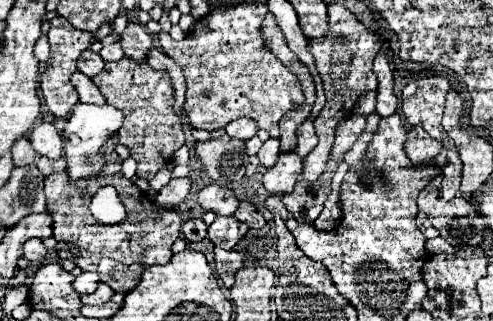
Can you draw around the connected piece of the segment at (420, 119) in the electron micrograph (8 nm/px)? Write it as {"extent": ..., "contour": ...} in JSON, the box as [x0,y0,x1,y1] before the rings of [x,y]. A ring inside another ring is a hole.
{"extent":[402,76,450,140],"contour":[[[426,76],[412,80],[402,90],[402,112],[404,120],[414,126],[422,124],[424,130],[436,138],[446,140],[446,132],[440,124],[444,112],[444,98],[450,90],[450,84],[444,76]]]}

